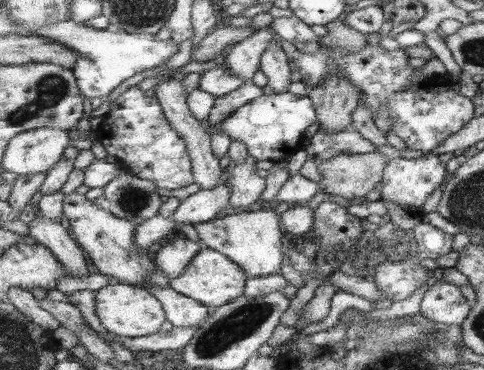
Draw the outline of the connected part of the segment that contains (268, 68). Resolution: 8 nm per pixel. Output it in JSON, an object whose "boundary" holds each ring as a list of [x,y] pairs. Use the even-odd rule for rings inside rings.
{"boundary":[[[272,41],[267,51],[260,58],[260,69],[267,78],[266,87],[274,94],[288,93],[288,86],[292,84],[292,68],[290,68],[288,54],[282,46]]]}

